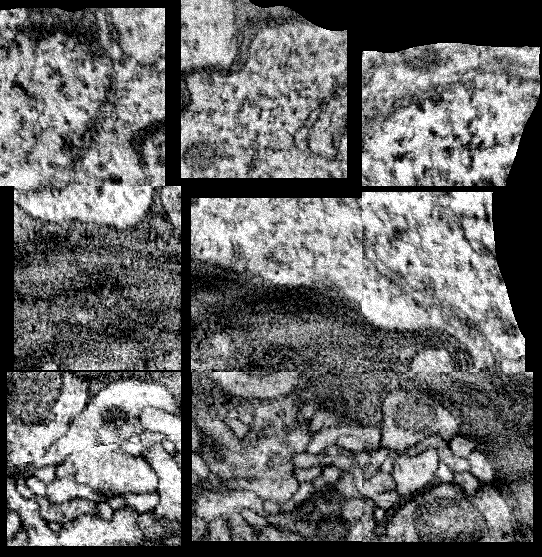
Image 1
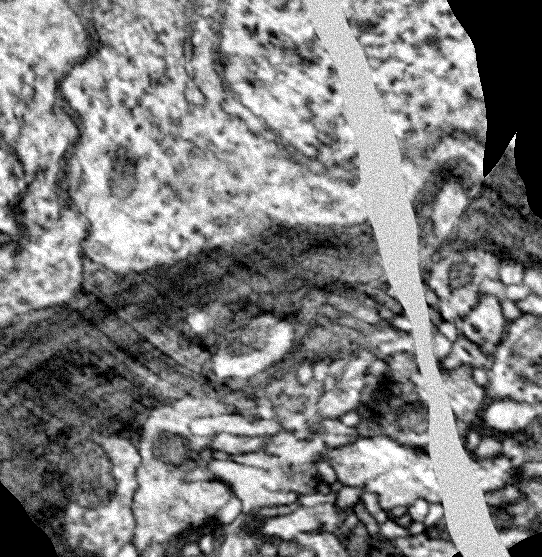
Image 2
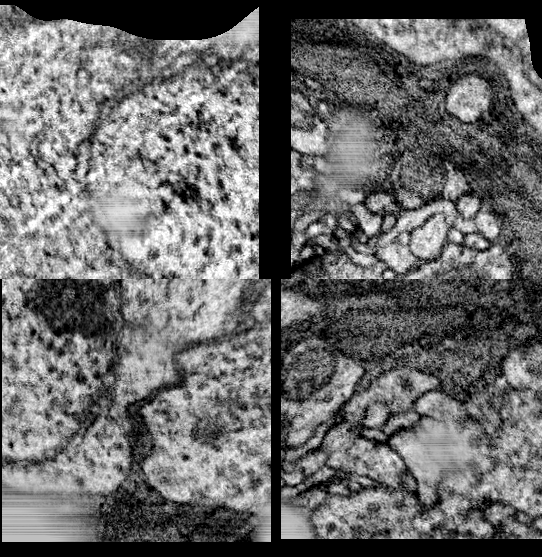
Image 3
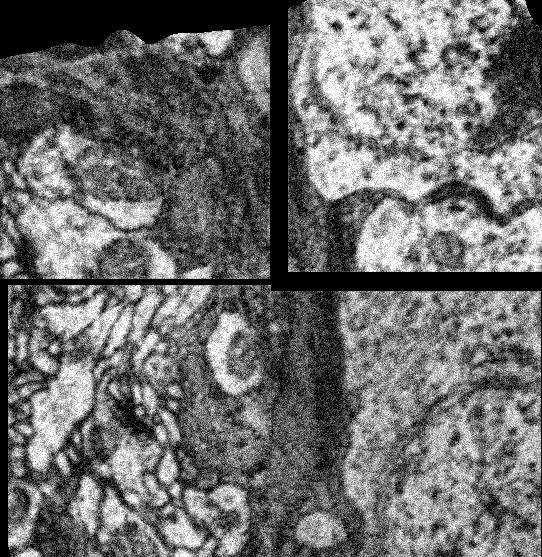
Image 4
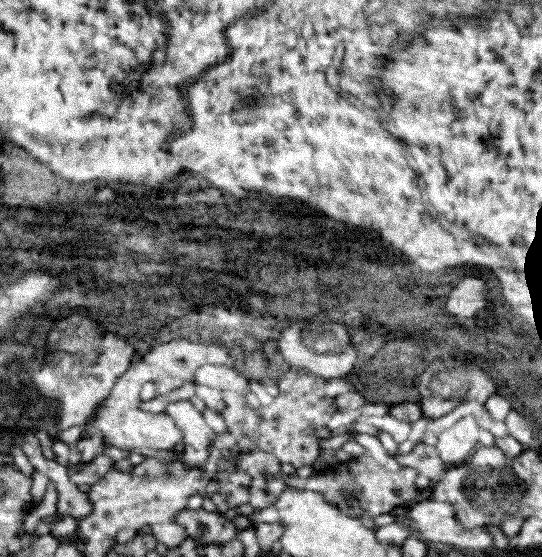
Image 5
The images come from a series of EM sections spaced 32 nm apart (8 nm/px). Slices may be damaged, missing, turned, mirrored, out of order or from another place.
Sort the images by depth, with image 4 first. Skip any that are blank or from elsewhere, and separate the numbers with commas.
4, 2, 1, 5, 3

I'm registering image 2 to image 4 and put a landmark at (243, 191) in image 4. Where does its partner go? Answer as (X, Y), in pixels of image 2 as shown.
(65, 359)

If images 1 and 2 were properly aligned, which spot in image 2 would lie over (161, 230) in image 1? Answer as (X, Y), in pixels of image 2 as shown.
(102, 279)

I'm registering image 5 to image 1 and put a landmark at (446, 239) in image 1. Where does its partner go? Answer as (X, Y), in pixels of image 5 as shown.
(487, 180)

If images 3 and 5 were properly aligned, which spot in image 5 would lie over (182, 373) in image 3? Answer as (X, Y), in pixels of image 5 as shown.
(228, 50)

